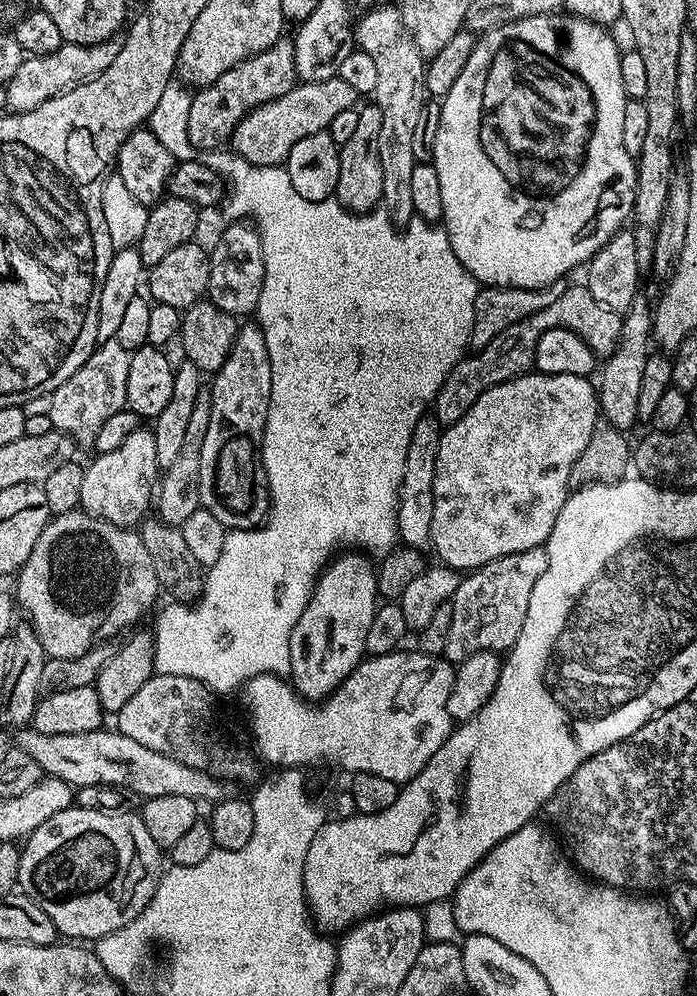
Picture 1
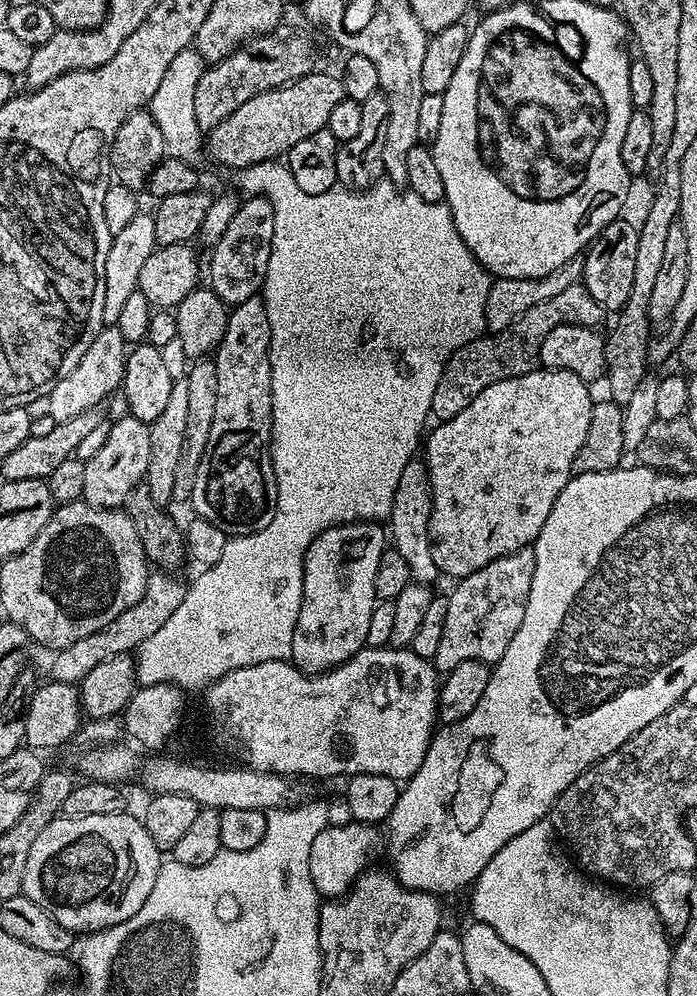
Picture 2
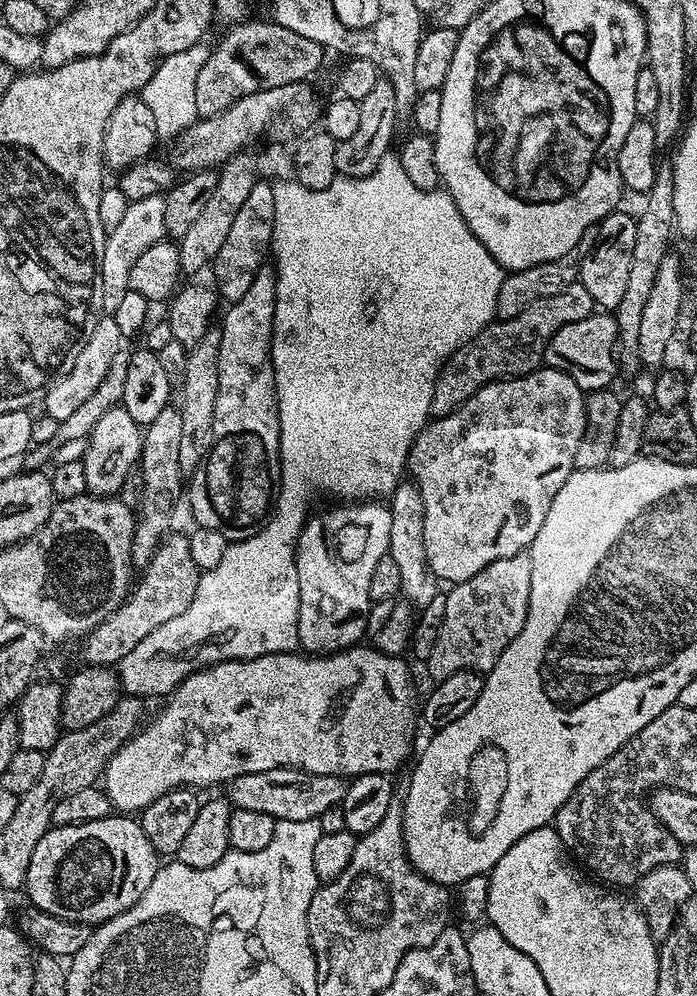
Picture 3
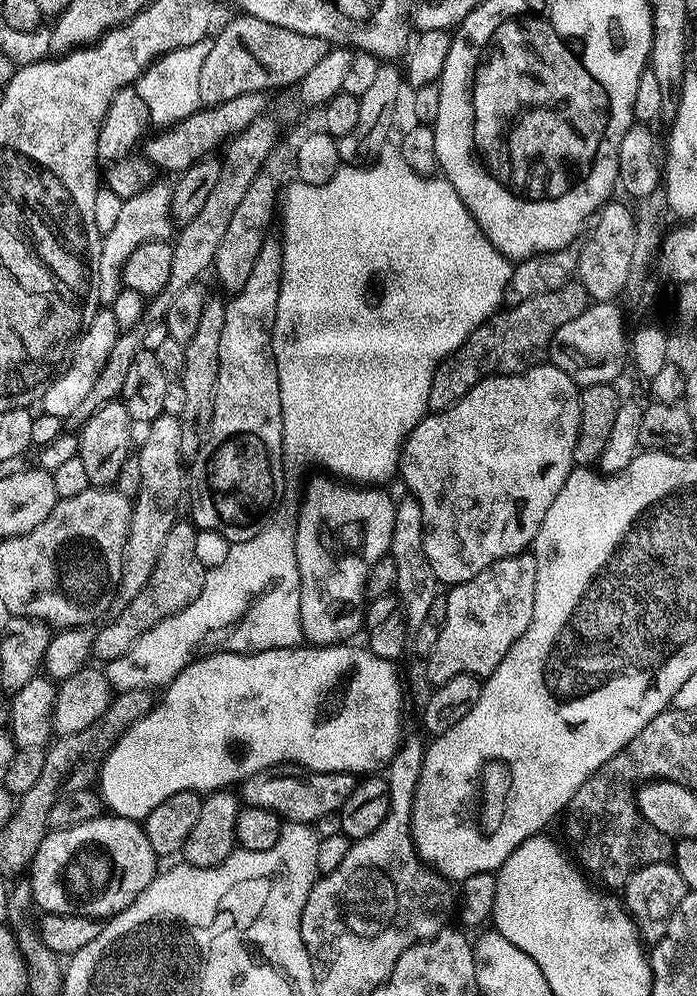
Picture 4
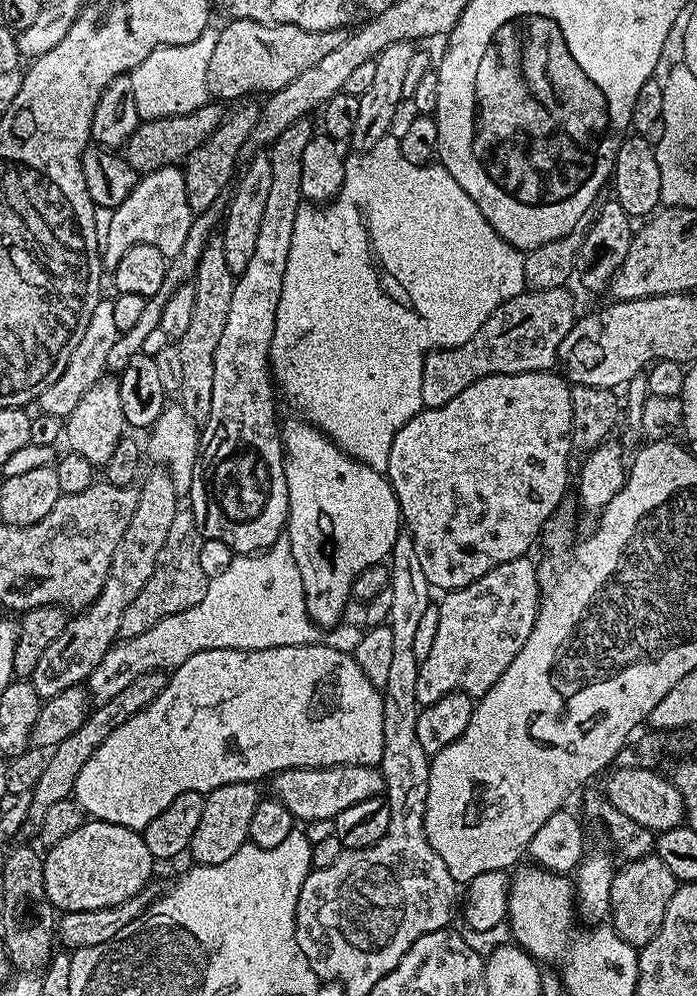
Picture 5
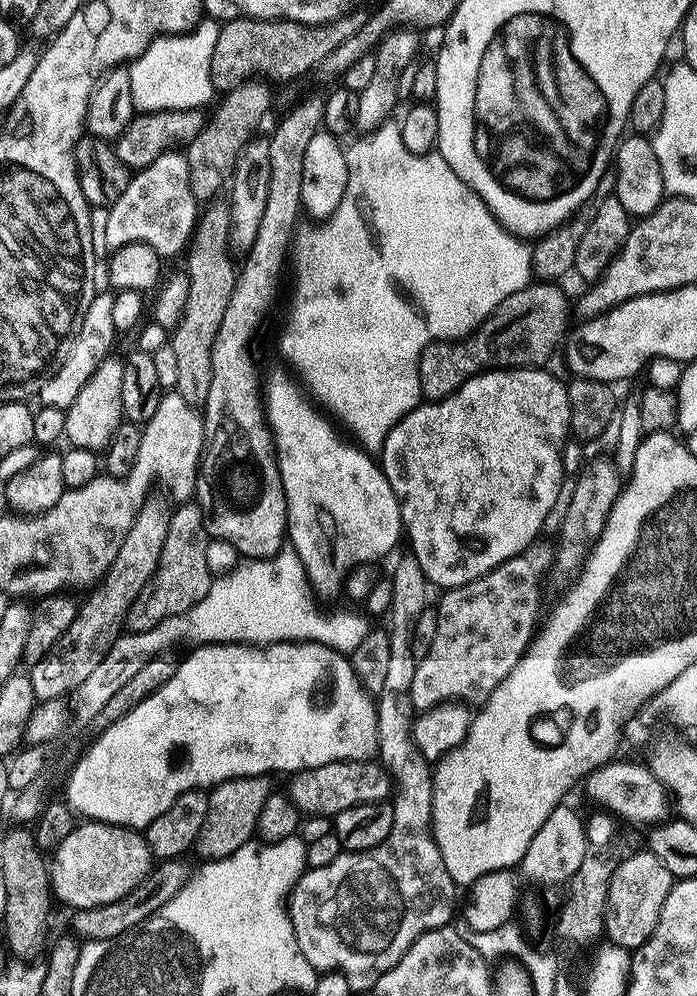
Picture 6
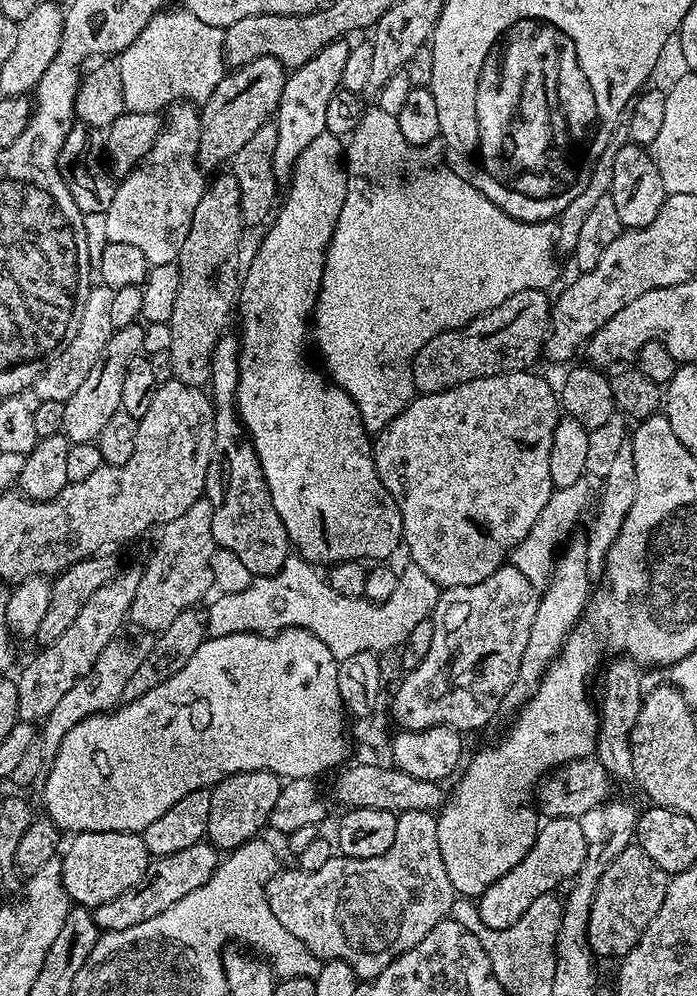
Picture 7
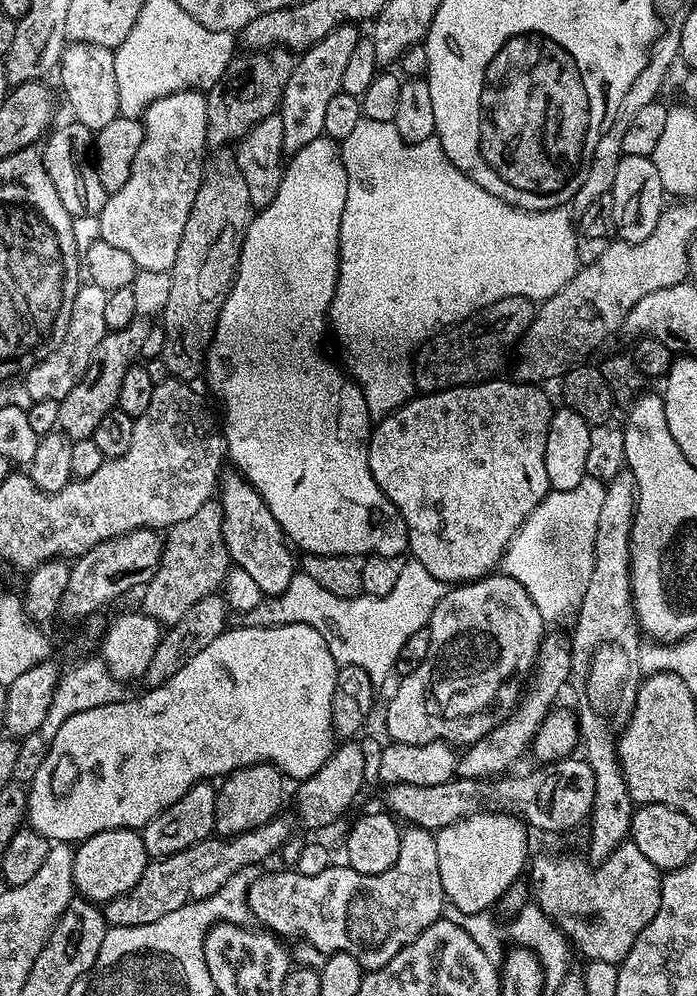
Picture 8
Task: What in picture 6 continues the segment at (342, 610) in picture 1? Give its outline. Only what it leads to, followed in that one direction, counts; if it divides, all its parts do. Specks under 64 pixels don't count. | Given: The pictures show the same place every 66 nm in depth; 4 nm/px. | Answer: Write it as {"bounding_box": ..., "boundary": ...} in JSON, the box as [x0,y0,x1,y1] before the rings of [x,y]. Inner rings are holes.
{"bounding_box":[262,372,402,598],"boundary":[[[272,372],[262,388],[262,409],[268,429],[272,432],[272,444],[276,447],[276,462],[286,498],[286,536],[291,551],[298,554],[306,570],[313,591],[322,598],[339,597],[349,570],[360,564],[380,562],[402,540],[400,499],[394,494],[390,482],[386,482],[386,474],[379,463],[347,435],[340,436],[339,430],[323,416],[325,413],[313,403],[309,393],[293,380],[284,372]]]}

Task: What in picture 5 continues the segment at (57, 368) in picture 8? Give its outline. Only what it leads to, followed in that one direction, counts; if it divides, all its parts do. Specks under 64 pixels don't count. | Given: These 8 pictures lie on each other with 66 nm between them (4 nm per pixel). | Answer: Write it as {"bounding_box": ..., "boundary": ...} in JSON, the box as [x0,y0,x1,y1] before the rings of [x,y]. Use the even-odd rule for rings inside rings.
{"bounding_box":[39,298,120,418],"boundary":[[[102,298],[98,306],[94,306],[94,314],[90,314],[90,326],[86,326],[86,334],[82,334],[82,342],[74,346],[74,354],[70,354],[70,362],[66,362],[66,370],[62,370],[62,375],[55,382],[50,382],[46,390],[42,390],[39,398],[42,412],[67,418],[74,410],[74,406],[82,402],[86,390],[90,390],[90,386],[94,386],[94,382],[101,380],[108,372],[106,357],[110,355],[114,342],[118,342],[120,334],[114,319],[114,299]]]}

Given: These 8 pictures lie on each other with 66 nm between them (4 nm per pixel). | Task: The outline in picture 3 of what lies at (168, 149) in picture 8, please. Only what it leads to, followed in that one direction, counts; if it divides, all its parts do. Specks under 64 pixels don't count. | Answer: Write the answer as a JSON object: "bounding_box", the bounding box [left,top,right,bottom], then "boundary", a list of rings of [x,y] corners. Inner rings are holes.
{"bounding_box":[100,195,166,314],"boundary":[[[163,195],[133,200],[127,207],[121,214],[120,221],[113,228],[111,225],[107,233],[100,263],[104,312],[108,314],[115,314],[118,302],[122,302],[122,297],[130,291],[128,283],[134,262],[138,262],[138,257],[143,252],[150,250],[150,246],[154,246],[166,236],[166,202]]]}

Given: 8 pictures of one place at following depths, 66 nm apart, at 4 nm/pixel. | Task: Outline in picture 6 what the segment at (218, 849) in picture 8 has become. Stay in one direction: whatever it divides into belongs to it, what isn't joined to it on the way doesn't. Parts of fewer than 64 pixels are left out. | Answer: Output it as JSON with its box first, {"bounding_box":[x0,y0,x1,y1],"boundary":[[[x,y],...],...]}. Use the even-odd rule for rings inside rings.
{"bounding_box":[71,858,190,941],"boundary":[[[184,858],[159,861],[149,871],[148,877],[138,882],[138,886],[130,890],[130,894],[118,898],[118,902],[106,902],[102,906],[75,909],[71,913],[74,928],[72,930],[85,941],[109,940],[133,932],[142,922],[146,922],[150,917],[155,916],[158,910],[162,910],[162,906],[166,906],[166,902],[170,902],[170,898],[174,898],[174,894],[178,894],[182,886],[186,886],[190,875],[190,867],[188,868],[186,861],[187,859]]]}

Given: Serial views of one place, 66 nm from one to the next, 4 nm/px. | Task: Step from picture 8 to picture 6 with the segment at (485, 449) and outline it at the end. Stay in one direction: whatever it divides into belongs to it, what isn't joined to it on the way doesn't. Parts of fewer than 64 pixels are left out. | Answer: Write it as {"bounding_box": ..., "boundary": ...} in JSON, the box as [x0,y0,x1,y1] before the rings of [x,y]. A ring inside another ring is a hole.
{"bounding_box":[378,367,570,590],"boundary":[[[547,367],[505,368],[501,371],[483,372],[479,376],[466,380],[457,390],[441,400],[421,402],[416,408],[396,423],[390,430],[383,448],[378,453],[378,463],[384,469],[386,482],[400,499],[400,523],[406,540],[412,543],[411,559],[418,562],[424,571],[424,579],[429,585],[440,587],[440,590],[461,588],[487,572],[493,572],[502,562],[512,560],[515,556],[527,553],[527,548],[536,540],[536,535],[544,528],[548,515],[556,508],[560,500],[560,487],[566,481],[563,470],[563,448],[570,436],[570,398],[568,385],[562,379],[551,376]]]}

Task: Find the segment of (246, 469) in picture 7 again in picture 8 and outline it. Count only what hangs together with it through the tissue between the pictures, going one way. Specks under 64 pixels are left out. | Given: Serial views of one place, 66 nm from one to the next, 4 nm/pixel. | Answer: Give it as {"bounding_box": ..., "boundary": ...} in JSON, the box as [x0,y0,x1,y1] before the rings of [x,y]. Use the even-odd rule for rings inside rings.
{"bounding_box":[218,471,298,598],"boundary":[[[228,471],[220,473],[218,499],[222,506],[222,534],[229,561],[235,567],[246,570],[246,574],[254,578],[258,590],[262,590],[265,597],[275,598],[282,595],[286,586],[290,586],[292,579],[297,576],[298,560],[292,557],[290,541],[282,526],[278,526],[278,518],[270,514],[270,506],[266,506],[262,494],[258,494],[252,483],[244,479],[239,471]]]}

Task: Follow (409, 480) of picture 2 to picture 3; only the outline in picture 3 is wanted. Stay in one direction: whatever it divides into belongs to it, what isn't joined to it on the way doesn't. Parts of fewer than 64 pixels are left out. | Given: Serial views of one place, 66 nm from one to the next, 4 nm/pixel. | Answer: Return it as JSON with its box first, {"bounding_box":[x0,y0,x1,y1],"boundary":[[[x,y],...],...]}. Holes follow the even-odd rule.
{"bounding_box":[388,482,438,610],"boundary":[[[401,482],[390,497],[390,546],[388,554],[394,558],[401,578],[400,592],[403,599],[413,609],[422,610],[438,594],[438,581],[430,562],[426,558],[424,527],[426,526],[426,506],[422,504],[422,494],[411,482]]]}

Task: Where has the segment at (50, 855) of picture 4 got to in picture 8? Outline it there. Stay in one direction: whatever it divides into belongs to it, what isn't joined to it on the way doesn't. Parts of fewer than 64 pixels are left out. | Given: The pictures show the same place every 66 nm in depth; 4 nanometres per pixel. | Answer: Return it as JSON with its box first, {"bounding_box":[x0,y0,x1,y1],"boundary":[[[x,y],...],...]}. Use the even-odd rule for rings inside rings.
{"bounding_box":[76,828,150,902],"boundary":[[[115,828],[79,841],[76,849],[76,892],[83,899],[107,902],[129,892],[142,878],[150,857],[144,837],[130,828]]]}

